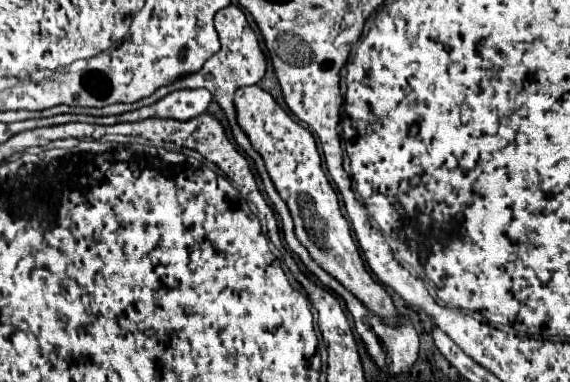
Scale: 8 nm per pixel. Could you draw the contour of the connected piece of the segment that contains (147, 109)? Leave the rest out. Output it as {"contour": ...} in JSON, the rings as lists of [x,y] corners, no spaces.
{"contour":[[[195,88],[195,90],[175,90],[167,94],[165,98],[157,100],[155,104],[143,106],[133,112],[125,112],[119,116],[87,116],[87,114],[59,114],[51,118],[35,118],[35,120],[23,120],[17,122],[17,132],[39,128],[39,126],[53,126],[53,124],[65,124],[65,122],[91,122],[91,124],[117,124],[117,122],[135,122],[143,118],[175,118],[175,120],[189,120],[207,110],[211,102],[211,92],[207,88]]]}

